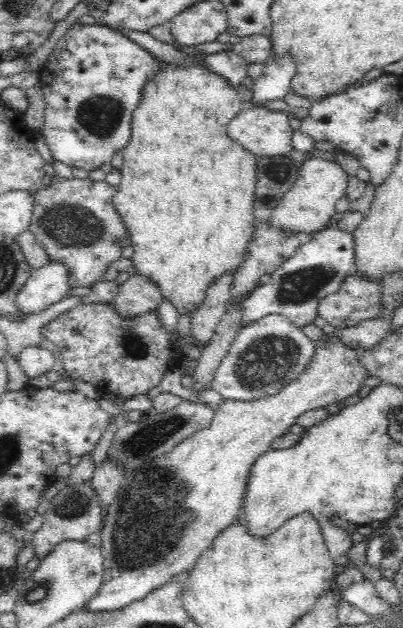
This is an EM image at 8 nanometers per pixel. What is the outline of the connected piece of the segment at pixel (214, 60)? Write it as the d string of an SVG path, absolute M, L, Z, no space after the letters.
M233 51L207 55L203 63L208 70L226 78L232 88L236 88L249 77L247 72L249 64Z

